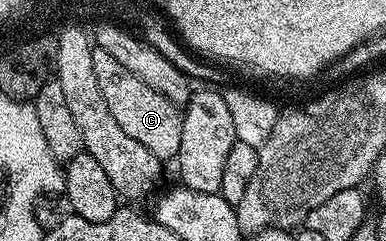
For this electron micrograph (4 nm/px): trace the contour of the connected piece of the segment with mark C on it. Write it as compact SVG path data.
M94 47L93 65L95 82L99 82L103 102L107 102L107 110L111 110L123 134L127 134L127 138L135 138L139 146L147 146L147 150L151 150L151 154L155 154L162 162L176 158L179 154L179 142L183 138L182 109L169 101L159 90L153 90L151 86L140 81L99 47Z

